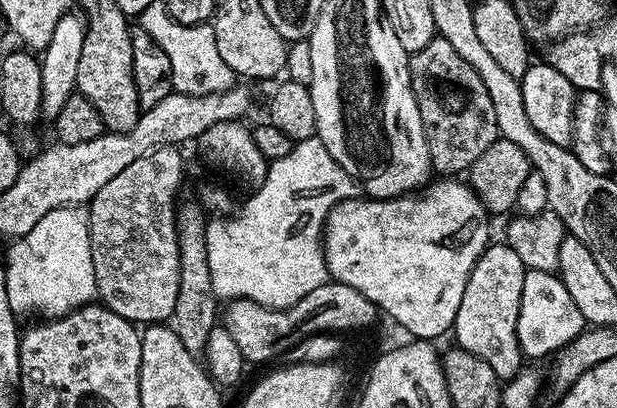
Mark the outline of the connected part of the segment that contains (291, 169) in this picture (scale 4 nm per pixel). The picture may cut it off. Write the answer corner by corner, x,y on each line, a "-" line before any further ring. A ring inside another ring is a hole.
313,137
293,142
290,153
286,153
286,157
278,157
271,160
268,164
268,175
264,179
264,182
259,184
253,191
256,192
245,201
244,208
240,212
237,210
231,217
212,217
208,219
206,257
210,261
210,281
214,285
216,298
220,301
249,299
263,307
289,307
298,301
302,301
302,297
306,297
306,293
310,293
313,289
318,289
318,285
329,282
330,276
328,266
326,265
326,257
324,256
324,222
328,219
329,213
334,209
334,205
353,198
357,194
358,184
355,179
350,177
350,173
346,173
346,169
342,169
342,165
333,163
330,157
330,149
326,149
326,145
322,145
320,139

